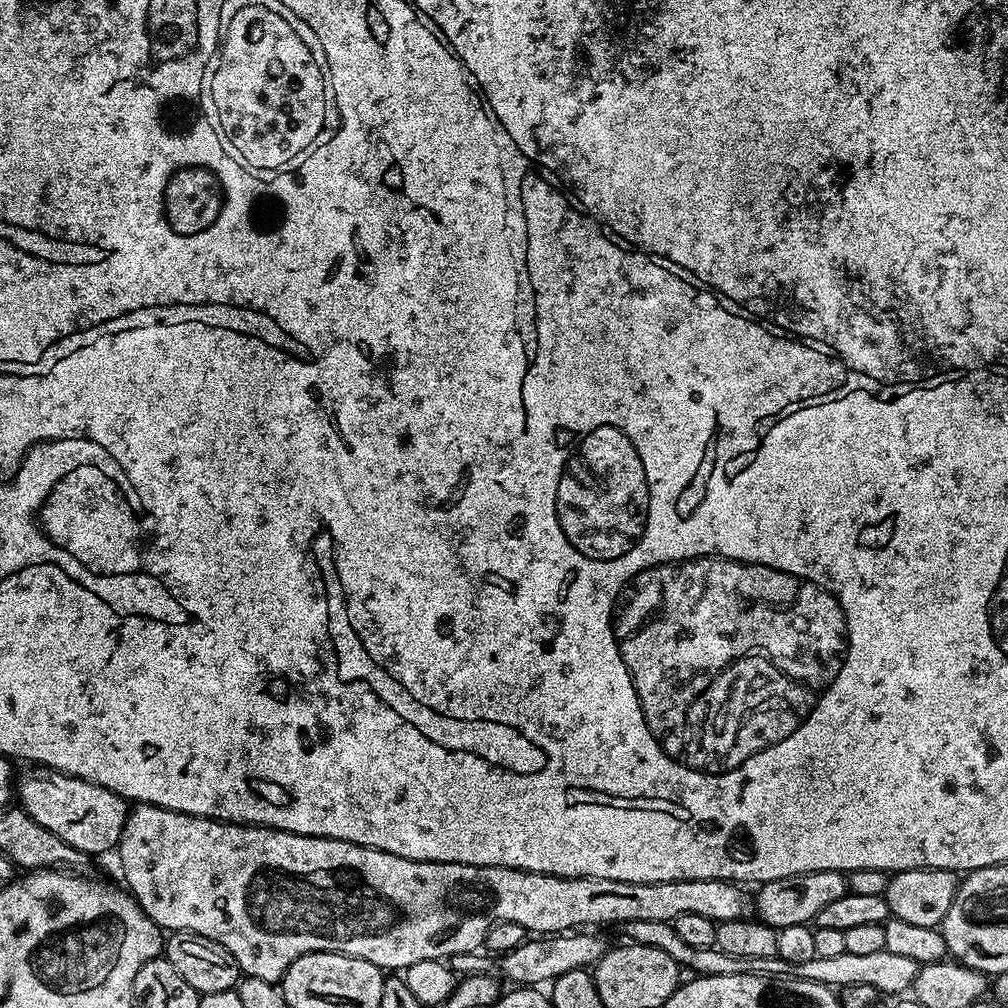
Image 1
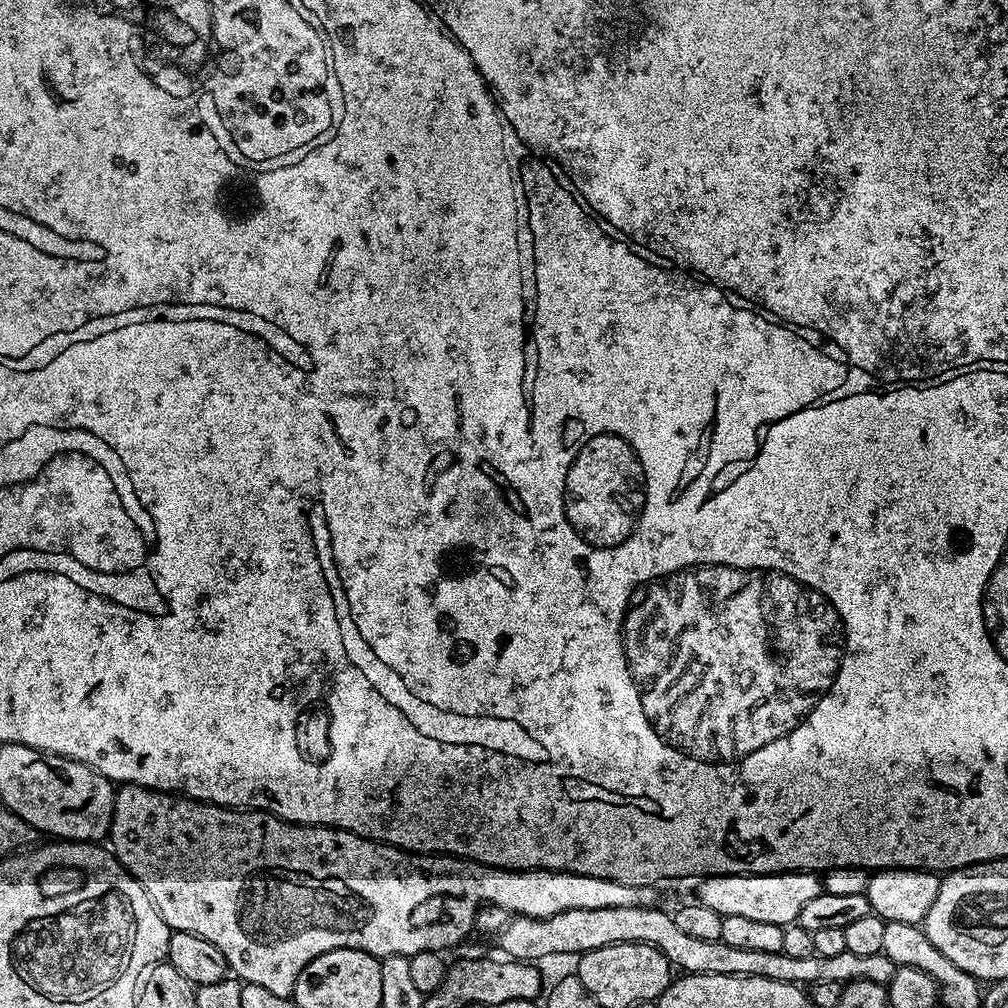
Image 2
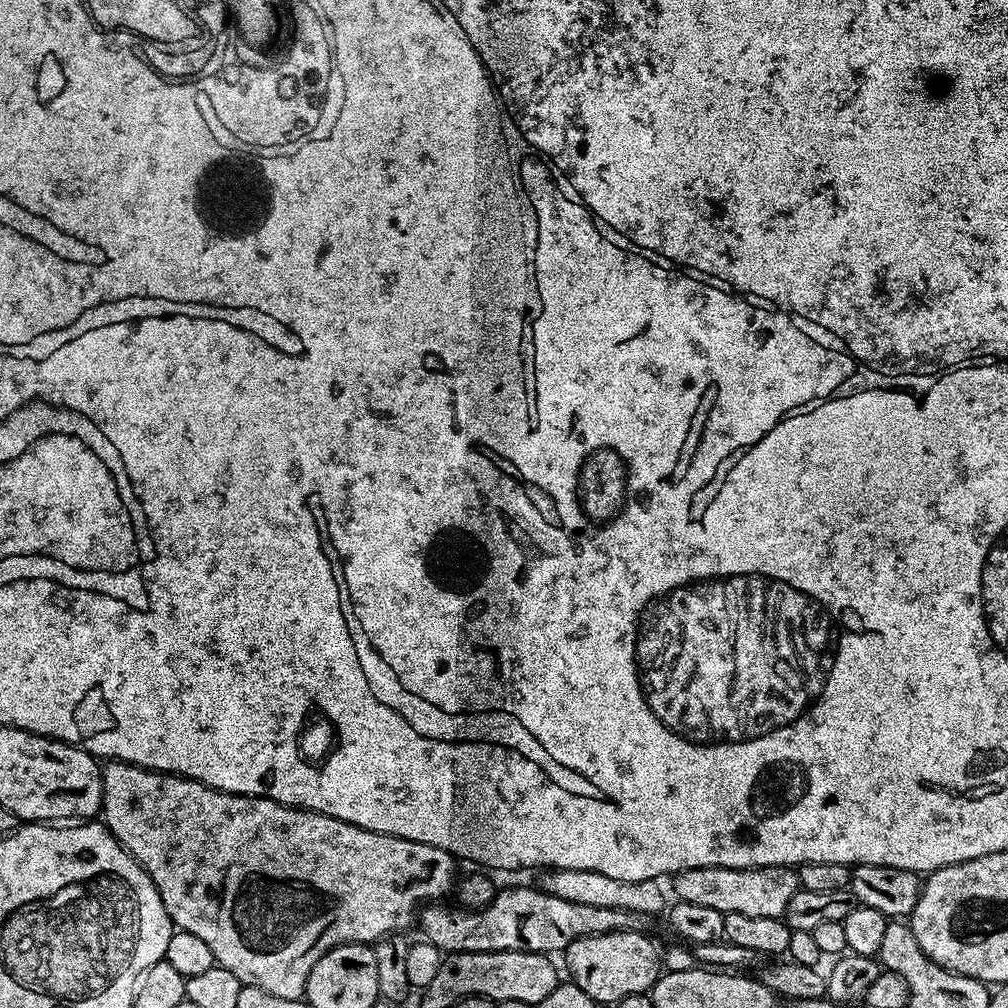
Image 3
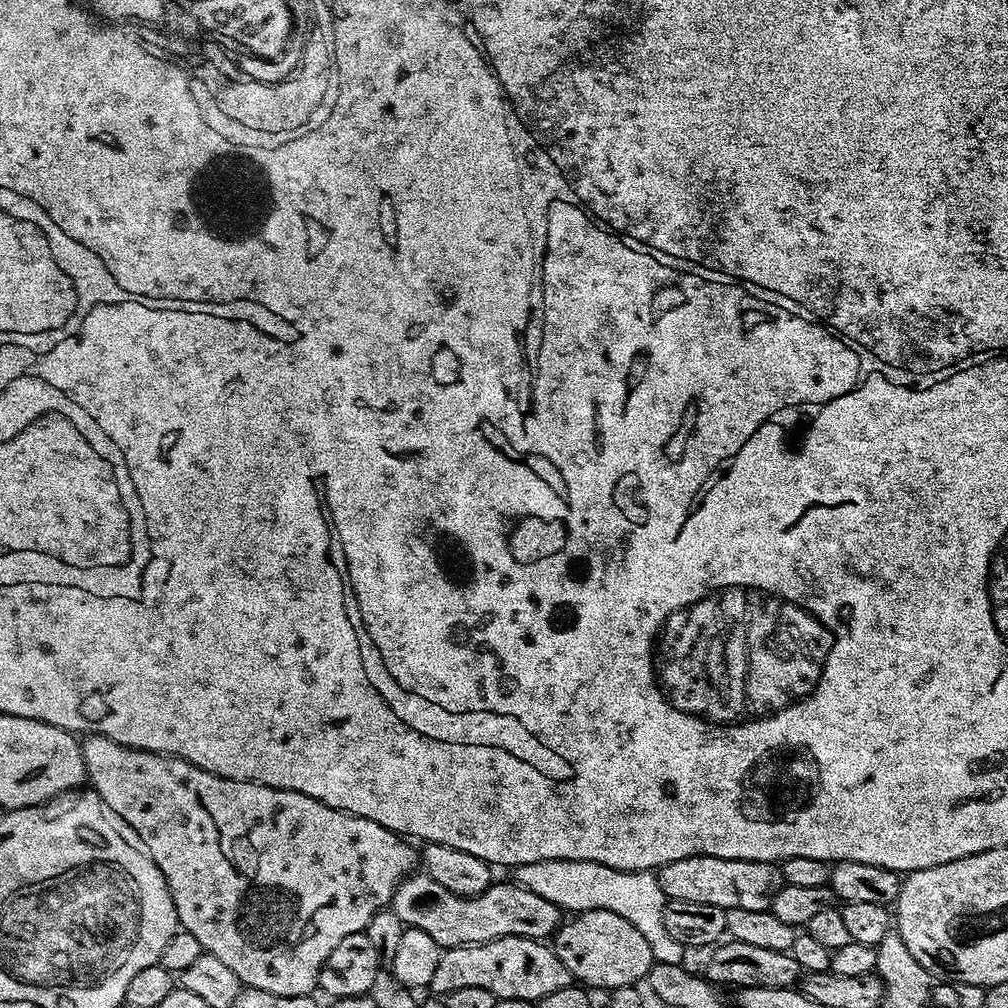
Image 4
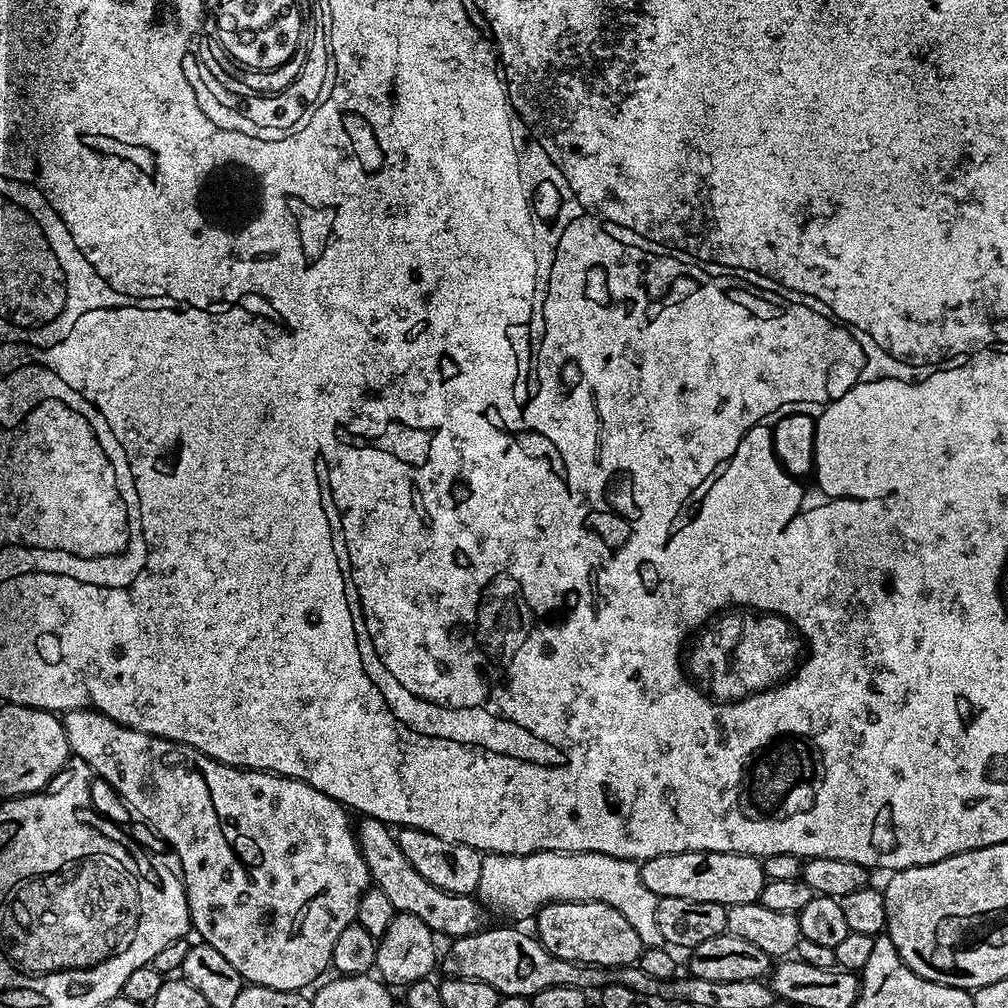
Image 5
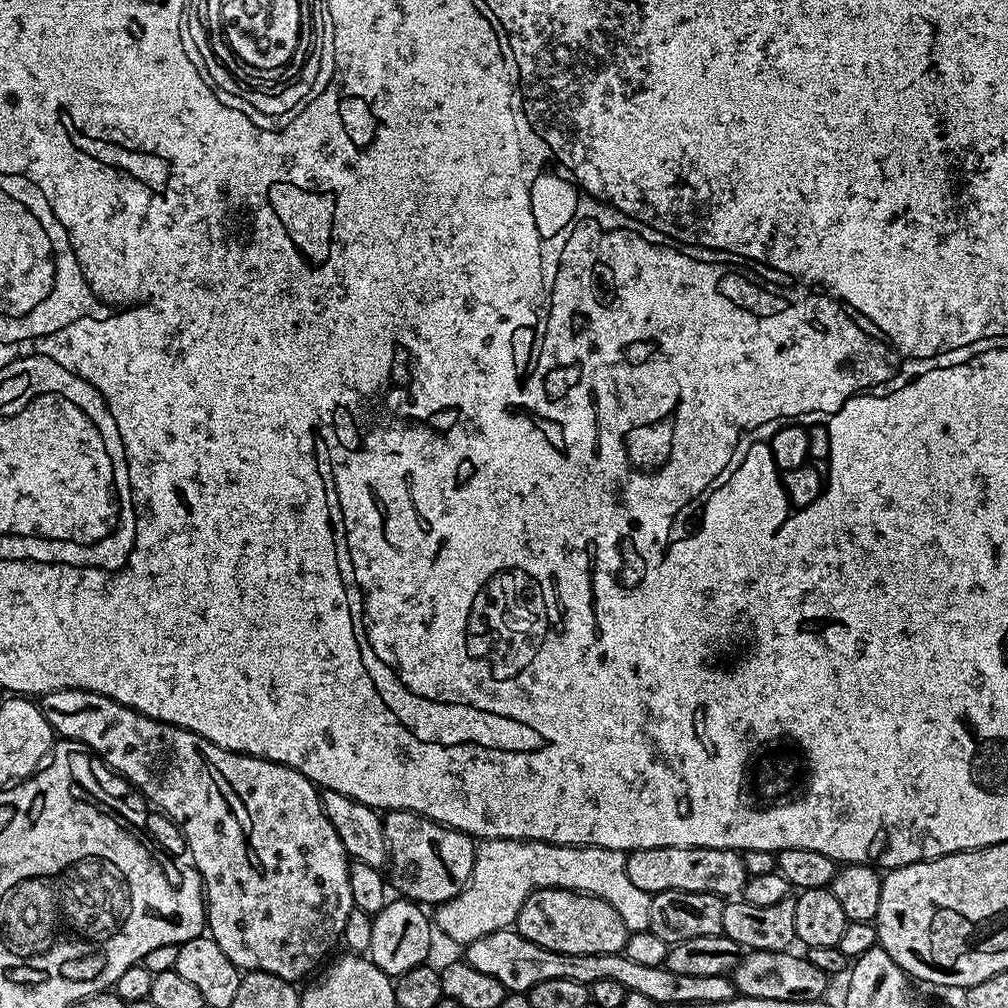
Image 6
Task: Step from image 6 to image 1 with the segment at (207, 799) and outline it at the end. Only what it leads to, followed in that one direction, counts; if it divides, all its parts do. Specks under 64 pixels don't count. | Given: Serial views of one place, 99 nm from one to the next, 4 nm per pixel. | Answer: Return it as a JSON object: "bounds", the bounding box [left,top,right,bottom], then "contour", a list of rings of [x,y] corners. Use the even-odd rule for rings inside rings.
{"bounds":[118,804,750,984],"contour":[[[136,804],[129,811],[118,845],[119,852],[120,868],[124,871],[125,882],[123,883],[127,891],[136,897],[141,910],[160,929],[167,930],[169,933],[192,932],[196,936],[210,938],[218,942],[218,946],[226,946],[226,950],[234,954],[234,962],[238,962],[243,975],[262,978],[262,982],[271,984],[283,980],[286,970],[299,956],[305,956],[311,952],[341,952],[347,956],[362,958],[366,962],[374,962],[374,966],[383,970],[403,970],[414,966],[414,962],[427,960],[443,961],[458,954],[483,949],[486,934],[490,934],[490,926],[498,922],[518,922],[518,926],[522,926],[532,934],[563,934],[569,930],[584,930],[589,926],[596,926],[592,924],[623,926],[630,922],[671,922],[677,920],[682,914],[702,914],[702,918],[710,918],[717,922],[739,920],[747,913],[744,911],[747,908],[749,911],[750,908],[749,897],[747,900],[743,890],[740,889],[743,887],[730,880],[671,880],[643,884],[642,882],[614,882],[610,878],[590,878],[589,876],[543,876],[540,872],[523,872],[517,868],[479,868],[473,864],[411,860],[398,858],[398,854],[386,854],[382,850],[358,846],[354,842],[342,842],[338,838],[303,836],[293,832],[283,832],[277,828],[262,828],[259,824],[228,824],[225,820],[211,820],[205,816],[182,814],[153,804]]]}

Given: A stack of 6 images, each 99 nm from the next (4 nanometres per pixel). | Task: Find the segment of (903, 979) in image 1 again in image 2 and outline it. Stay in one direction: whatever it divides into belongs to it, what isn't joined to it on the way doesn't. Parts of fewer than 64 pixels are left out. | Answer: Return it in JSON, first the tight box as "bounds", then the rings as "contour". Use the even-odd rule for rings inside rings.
{"bounds":[498,906,897,986],"contour":[[[606,906],[605,908],[599,910],[562,910],[560,914],[554,914],[550,918],[530,918],[529,916],[518,916],[513,915],[509,919],[508,924],[505,928],[500,931],[498,937],[498,943],[500,943],[500,948],[505,957],[514,960],[523,960],[525,962],[541,962],[547,956],[572,956],[575,957],[577,954],[583,954],[589,952],[590,950],[598,950],[602,946],[614,946],[615,944],[621,944],[622,942],[634,942],[635,944],[649,944],[654,946],[654,950],[658,950],[665,958],[668,959],[668,963],[672,965],[673,969],[679,970],[684,974],[691,974],[697,976],[698,974],[726,974],[727,976],[753,976],[754,978],[770,978],[771,980],[777,980],[778,982],[786,982],[787,984],[799,984],[801,986],[811,986],[820,982],[838,982],[845,985],[850,980],[869,980],[870,982],[878,982],[879,984],[887,986],[887,984],[892,981],[894,974],[896,973],[897,965],[890,959],[884,952],[879,952],[878,954],[850,954],[849,952],[843,952],[842,954],[834,954],[831,958],[826,958],[825,956],[814,955],[810,958],[790,958],[790,954],[785,952],[775,952],[774,954],[765,954],[762,950],[738,950],[734,946],[726,946],[721,940],[715,940],[714,942],[702,942],[702,938],[693,938],[690,934],[685,934],[681,928],[675,924],[674,918],[672,917],[672,912],[666,910],[663,912],[663,907],[657,906],[654,908],[642,908],[640,906]]]}

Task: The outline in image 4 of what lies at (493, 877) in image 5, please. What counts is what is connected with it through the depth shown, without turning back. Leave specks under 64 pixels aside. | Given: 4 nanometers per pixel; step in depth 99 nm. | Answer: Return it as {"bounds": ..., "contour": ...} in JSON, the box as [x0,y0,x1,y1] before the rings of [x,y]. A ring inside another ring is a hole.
{"bounds":[515,860,686,965],"contour":[[[543,860],[533,864],[519,865],[515,872],[515,883],[520,884],[526,890],[532,890],[534,894],[540,894],[542,898],[546,898],[546,902],[554,902],[554,906],[558,906],[561,913],[575,914],[590,910],[610,910],[610,914],[618,914],[618,918],[626,918],[630,926],[638,926],[642,938],[646,938],[646,943],[650,946],[650,954],[655,963],[679,965],[685,963],[686,950],[682,942],[677,942],[666,930],[664,921],[666,897],[662,894],[662,886],[658,886],[655,871],[614,870],[614,866],[602,866],[598,862],[582,862],[581,860]]]}

